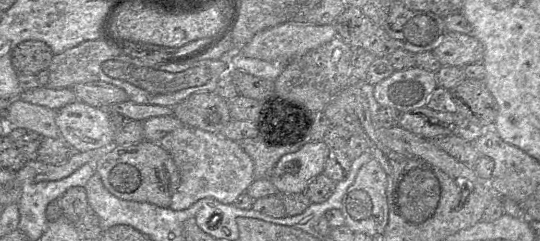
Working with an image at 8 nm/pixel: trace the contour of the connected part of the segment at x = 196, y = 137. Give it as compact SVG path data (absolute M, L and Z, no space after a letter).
M183 125L165 135L158 143L170 154L180 174L179 187L173 194L169 206L172 210L185 210L203 198L213 198L223 204L233 204L255 180L251 157L238 142L221 134Z

